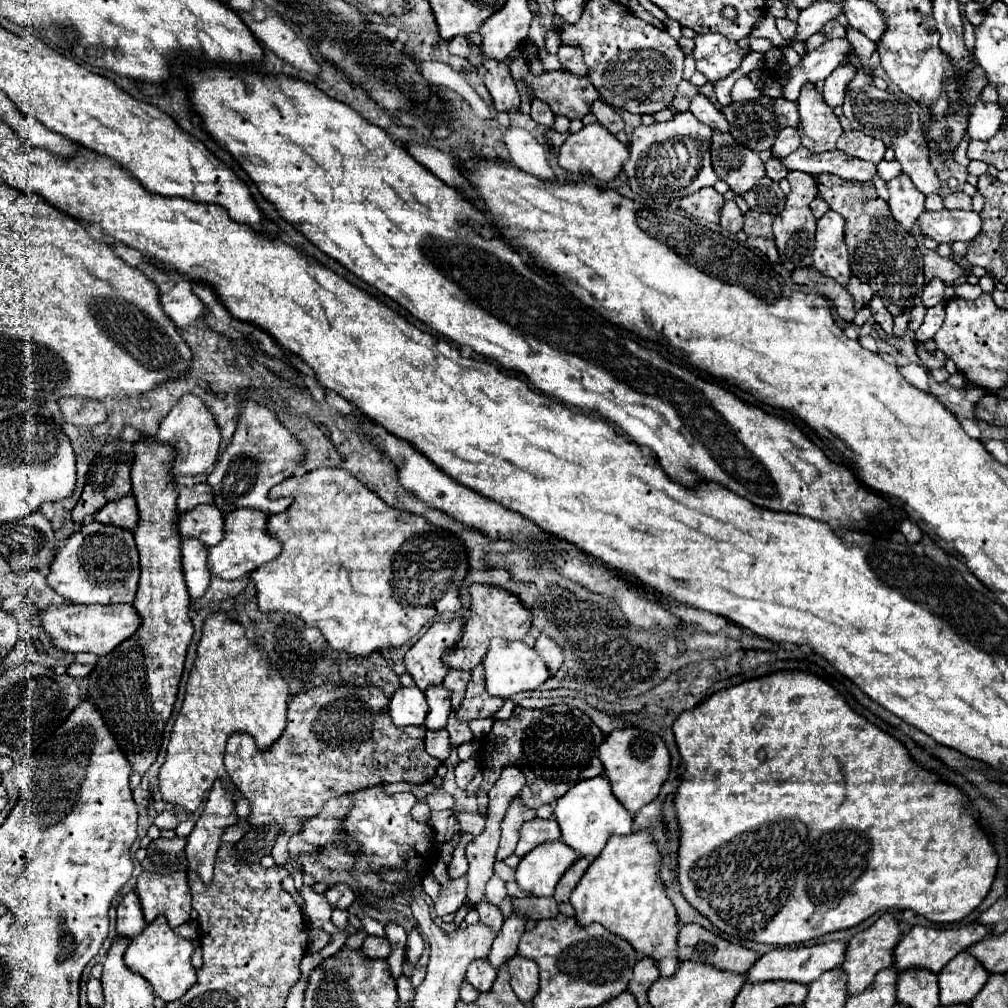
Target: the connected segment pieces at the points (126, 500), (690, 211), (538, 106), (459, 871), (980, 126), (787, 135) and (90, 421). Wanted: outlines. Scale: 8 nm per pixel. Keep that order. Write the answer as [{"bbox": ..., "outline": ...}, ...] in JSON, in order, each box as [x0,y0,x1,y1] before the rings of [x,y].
[{"bbox":[94,496,138,530],"outline":[[[124,496],[120,500],[110,502],[108,506],[104,506],[100,512],[96,512],[94,516],[96,522],[102,524],[110,524],[110,526],[118,526],[118,528],[126,528],[126,530],[134,530],[138,524],[138,508],[136,508],[136,498]]]},{"bbox":[680,188,724,222],"outline":[[[700,188],[698,192],[680,200],[680,208],[698,222],[718,222],[720,210],[724,206],[724,196],[714,188]]]},{"bbox":[530,100,554,128],"outline":[[[532,100],[532,112],[530,112],[530,116],[534,118],[534,122],[538,122],[538,124],[542,124],[542,126],[546,126],[546,128],[552,128],[552,124],[554,124],[554,114],[552,114],[552,110],[548,108],[548,104],[546,102],[542,102],[542,100]]]},{"bbox":[448,834,474,878],"outline":[[[462,834],[462,840],[460,840],[460,844],[458,844],[456,850],[454,850],[454,858],[452,858],[452,862],[448,864],[448,874],[450,874],[452,878],[464,876],[466,870],[468,870],[468,862],[466,862],[466,856],[464,856],[464,846],[466,846],[466,842],[470,842],[470,840],[474,840],[474,838],[468,836],[468,834]]]},{"bbox":[968,100,1000,142],"outline":[[[978,100],[974,112],[970,114],[970,124],[968,124],[970,138],[986,142],[998,132],[998,128],[1000,128],[1000,108],[996,108],[996,104],[986,104]]]},{"bbox":[772,128,800,158],"outline":[[[784,128],[784,130],[780,130],[780,134],[772,146],[772,152],[780,158],[780,156],[792,154],[796,148],[800,148],[798,128]]]},{"bbox":[60,398,108,428],"outline":[[[62,398],[60,408],[64,414],[64,420],[68,424],[74,424],[76,428],[92,428],[102,424],[108,418],[104,402],[98,402],[98,400]]]}]

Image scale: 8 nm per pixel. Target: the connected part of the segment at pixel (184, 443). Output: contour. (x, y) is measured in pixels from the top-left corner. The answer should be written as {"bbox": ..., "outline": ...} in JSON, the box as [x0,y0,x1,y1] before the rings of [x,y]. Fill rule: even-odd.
{"bbox":[156,396,220,478],"outline":[[[184,396],[162,420],[156,440],[162,444],[170,444],[176,450],[176,456],[172,460],[172,476],[174,478],[196,476],[196,474],[202,474],[214,466],[218,448],[220,448],[220,430],[200,398]]]}

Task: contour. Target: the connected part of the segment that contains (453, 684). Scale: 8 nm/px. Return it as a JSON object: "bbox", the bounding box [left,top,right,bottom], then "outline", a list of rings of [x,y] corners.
{"bbox":[442,670,470,710],"outline":[[[448,670],[442,686],[446,690],[452,692],[452,708],[456,710],[464,698],[464,692],[466,692],[466,684],[470,680],[470,672],[460,672],[460,670]]]}

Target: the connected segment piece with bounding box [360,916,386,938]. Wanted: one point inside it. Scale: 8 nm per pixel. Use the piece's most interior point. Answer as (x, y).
(371, 926)

